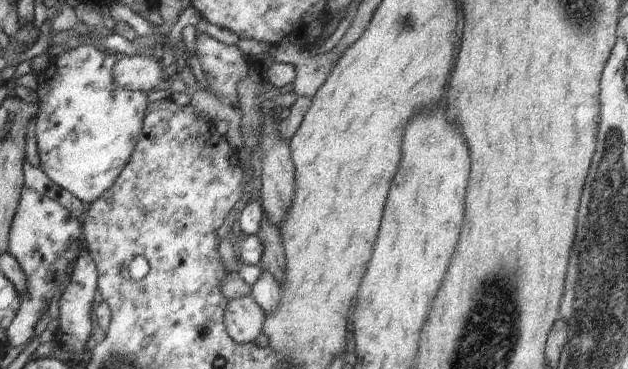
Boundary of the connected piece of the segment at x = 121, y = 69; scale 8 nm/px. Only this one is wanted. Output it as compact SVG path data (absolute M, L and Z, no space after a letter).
M134 55L119 57L112 73L118 87L148 94L165 79L162 70L163 67L156 57Z

